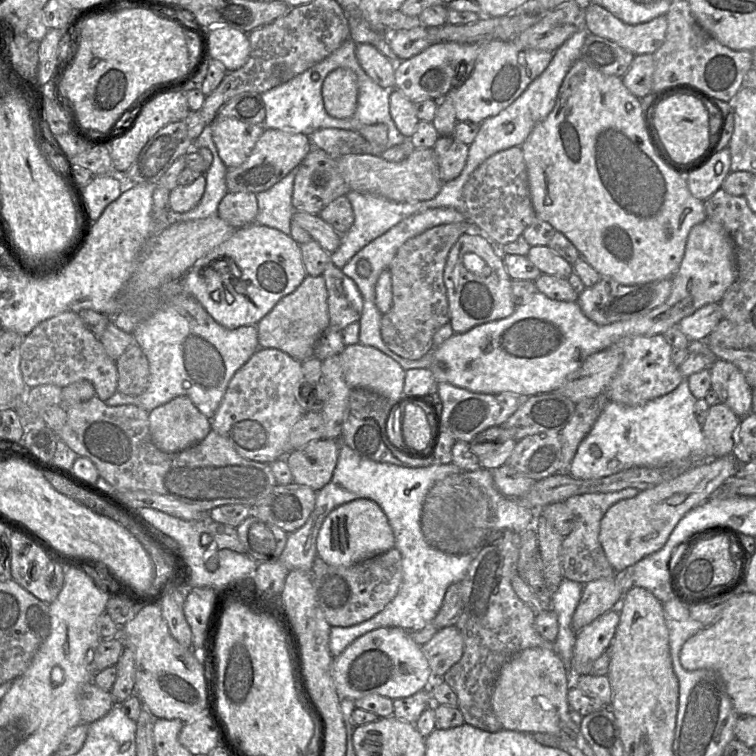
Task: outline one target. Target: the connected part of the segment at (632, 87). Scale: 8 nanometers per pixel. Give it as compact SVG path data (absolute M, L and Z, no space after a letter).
M653 54L635 55L622 77L624 86L638 99L652 93L652 76L655 69Z

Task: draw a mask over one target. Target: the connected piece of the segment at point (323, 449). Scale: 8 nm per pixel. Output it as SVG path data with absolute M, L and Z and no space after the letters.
M321 438L292 450L285 456L285 460L295 483L318 491L330 482L338 456L337 441Z

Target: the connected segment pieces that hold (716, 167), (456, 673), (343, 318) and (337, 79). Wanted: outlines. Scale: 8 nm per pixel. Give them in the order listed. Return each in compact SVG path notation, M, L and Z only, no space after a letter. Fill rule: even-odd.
M728 147L716 152L701 169L686 177L691 194L702 201L707 200L722 188L722 182L731 172L731 153Z
M503 530L492 537L470 563L467 574L460 581L462 611L456 627L464 640L461 659L441 678L456 693L457 707L464 721L487 732L503 729L491 705L495 682L503 665L515 654L529 648L555 649L535 627L536 613L514 592L511 580L517 574L521 534Z
M331 261L322 276L327 289L329 327L342 332L348 325L359 321L362 295L355 282Z
M347 68L332 71L322 85L325 110L334 118L352 117L357 108L358 94L357 76Z

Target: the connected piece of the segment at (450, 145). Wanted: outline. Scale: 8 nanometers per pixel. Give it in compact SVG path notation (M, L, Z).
M449 135L440 136L433 150L438 159L441 178L444 183L457 178L466 165L469 146Z

